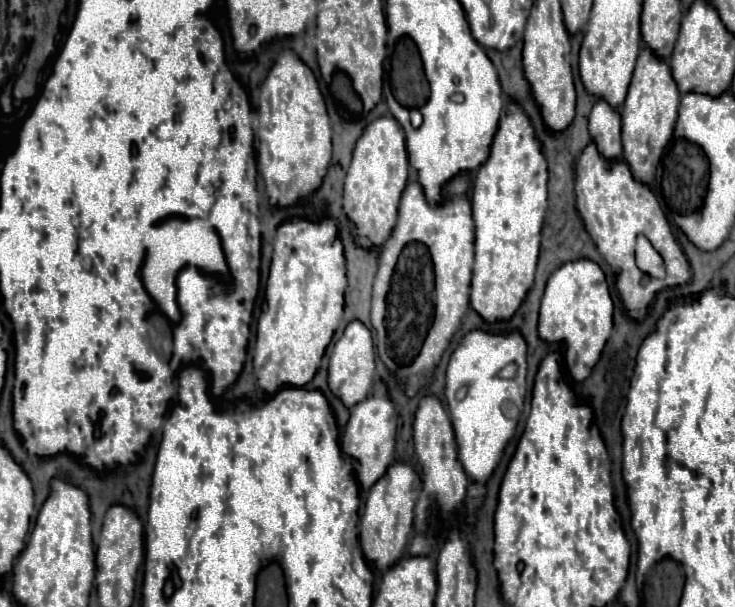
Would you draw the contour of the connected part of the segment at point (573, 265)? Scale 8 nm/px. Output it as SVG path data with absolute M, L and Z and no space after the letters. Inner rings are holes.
M591 260L567 262L549 280L539 310L539 338L557 342L563 348L567 370L573 382L583 382L597 364L603 346L613 330L613 302L601 268Z

